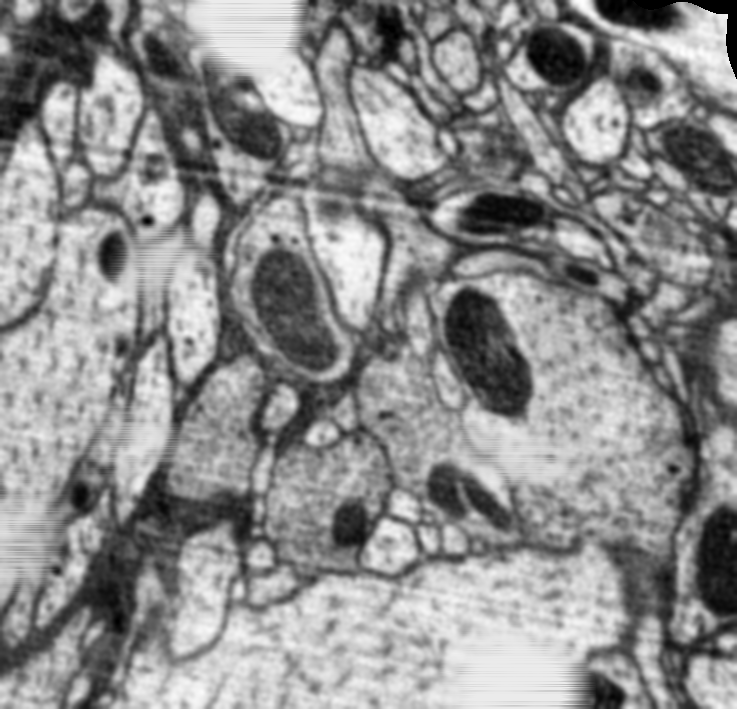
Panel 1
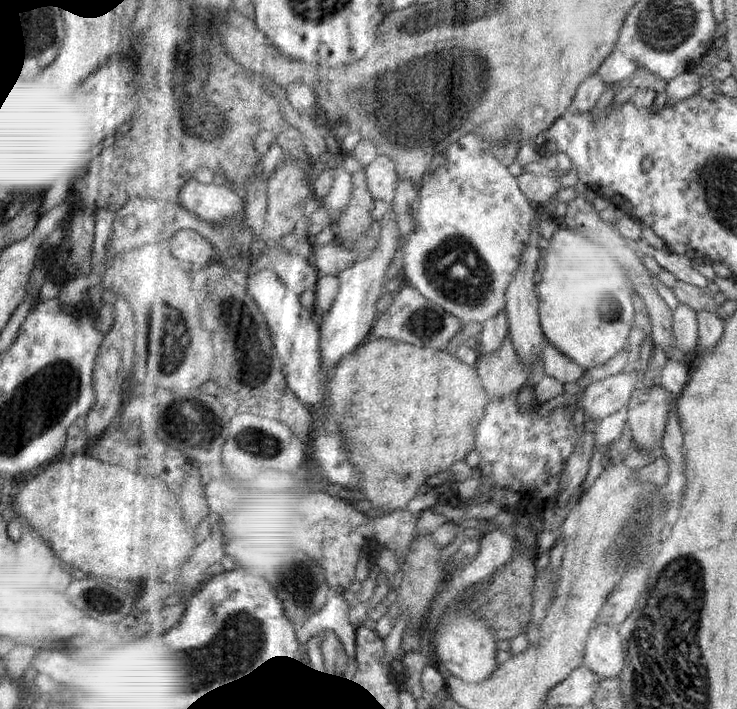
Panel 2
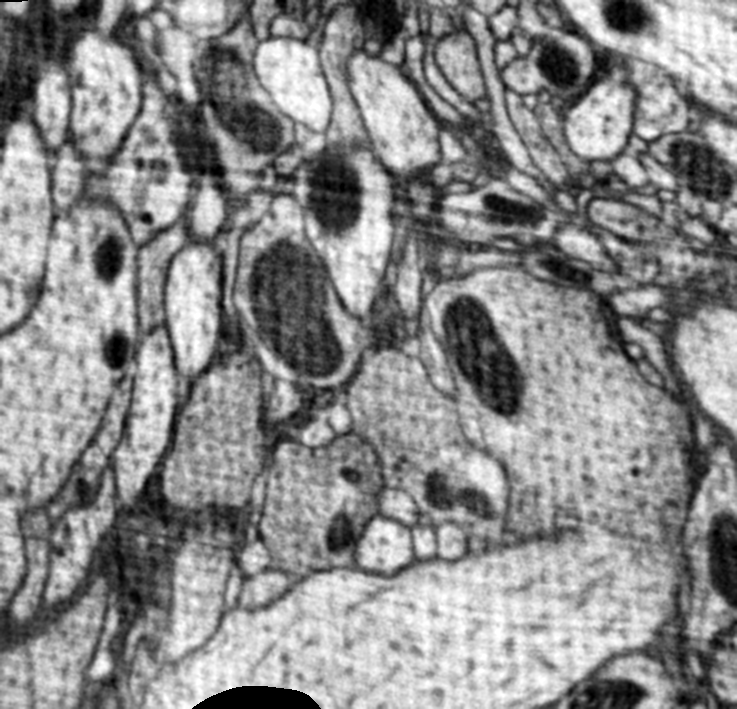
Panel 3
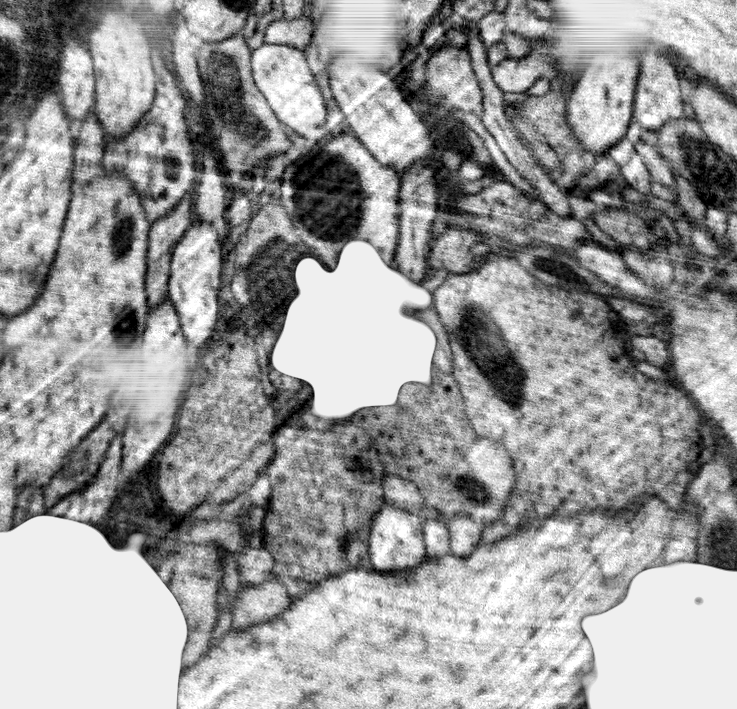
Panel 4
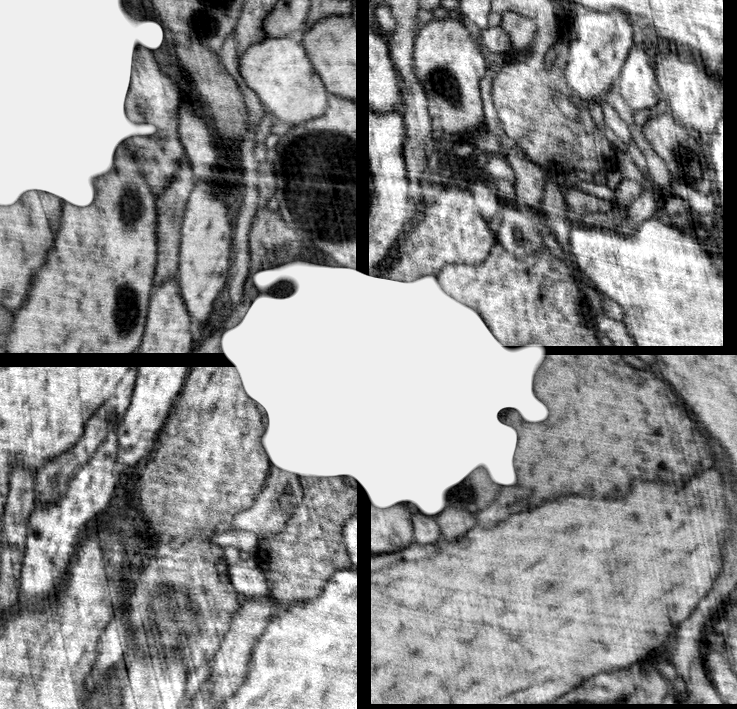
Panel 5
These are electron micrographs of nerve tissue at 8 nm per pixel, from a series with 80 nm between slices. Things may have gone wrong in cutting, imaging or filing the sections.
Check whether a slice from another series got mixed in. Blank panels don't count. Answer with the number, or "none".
2

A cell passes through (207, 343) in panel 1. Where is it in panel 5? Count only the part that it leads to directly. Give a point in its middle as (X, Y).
(205, 253)

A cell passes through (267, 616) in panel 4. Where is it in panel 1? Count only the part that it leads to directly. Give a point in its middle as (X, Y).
(262, 591)

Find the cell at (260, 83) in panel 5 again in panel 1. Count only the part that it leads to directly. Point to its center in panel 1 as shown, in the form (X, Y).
(284, 81)

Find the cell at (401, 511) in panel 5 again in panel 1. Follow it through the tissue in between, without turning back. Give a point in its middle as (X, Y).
(394, 547)

